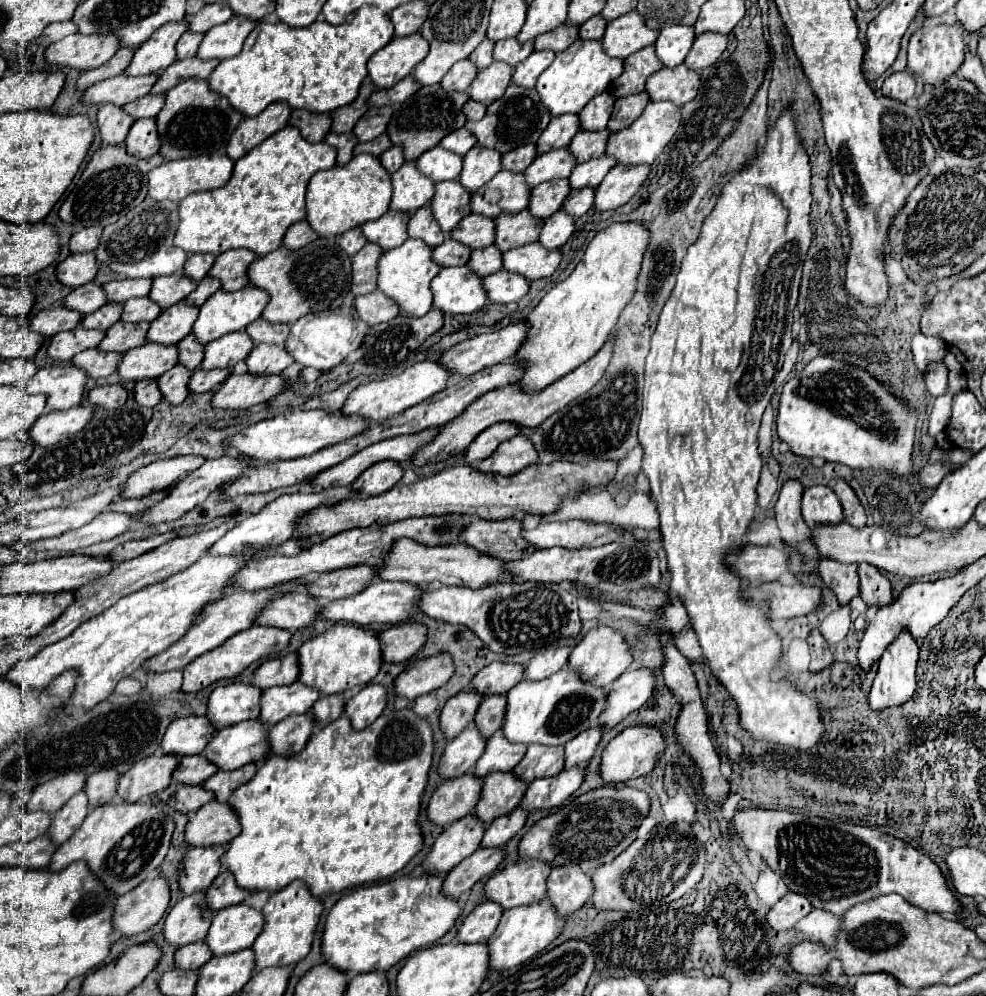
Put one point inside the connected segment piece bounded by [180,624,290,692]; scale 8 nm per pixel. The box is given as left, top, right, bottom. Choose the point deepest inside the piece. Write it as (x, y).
(229, 659)

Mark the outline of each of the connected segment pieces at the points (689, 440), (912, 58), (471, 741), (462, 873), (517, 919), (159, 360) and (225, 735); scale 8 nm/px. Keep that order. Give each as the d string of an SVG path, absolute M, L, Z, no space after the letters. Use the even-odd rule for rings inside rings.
M784 112L776 124L768 130L766 134L766 146L760 156L756 156L738 176L734 176L722 190L720 200L708 220L704 222L700 240L692 248L688 248L686 258L682 260L680 276L676 280L676 286L672 290L672 296L668 298L668 304L664 306L656 332L652 334L652 348L646 358L646 384L644 384L644 410L642 410L642 420L640 420L640 432L638 440L640 446L644 448L644 458L642 458L642 472L650 480L650 490L652 490L652 500L658 506L660 512L660 530L662 530L662 544L668 560L668 570L672 574L672 584L670 590L684 602L684 608L690 614L690 622L694 632L698 634L700 648L704 652L704 658L708 660L710 670L720 678L720 682L726 686L726 690L734 696L738 710L740 710L740 724L746 728L746 732L754 734L758 740L766 740L772 744L794 744L802 750L812 748L816 740L820 738L822 720L820 720L820 710L810 700L806 694L800 694L796 686L790 682L772 682L770 672L778 664L780 658L780 648L782 642L776 636L776 632L768 626L768 616L766 616L766 604L754 604L746 602L740 598L740 586L742 580L728 570L724 564L724 558L728 552L734 552L742 546L742 536L748 532L748 526L754 518L754 506L756 506L756 484L760 478L762 470L762 458L758 454L758 428L762 414L774 394L774 380L782 370L784 354L792 346L792 324L794 324L794 308L798 302L798 286L800 286L800 276L802 276L802 264L812 240L812 230L810 230L810 204L812 204L812 194L810 194L810 162L806 156L806 150L802 144L798 144L796 128L794 128L794 118L790 112Z
M932 26L920 28L908 46L908 72L922 80L924 86L944 84L964 62L964 32L954 26Z
M468 726L460 736L448 742L440 758L440 774L446 778L456 778L474 768L478 758L484 754L486 738L476 726Z
M502 846L476 850L472 856L462 860L458 866L454 866L448 872L442 892L452 896L452 898L458 898L464 892L470 892L470 888L478 880L490 876L504 862L504 858L506 858L506 852Z
M544 898L536 904L506 910L494 936L486 942L490 948L490 968L506 970L506 968L522 966L536 954L540 954L544 948L548 948L562 934L564 926L566 926L566 918L562 918L556 912L554 904L548 898Z
M148 342L140 348L132 348L124 352L122 362L118 366L118 374L130 380L146 380L146 378L160 378L164 372L178 364L178 348L176 346L162 346Z
M256 718L222 728L202 754L220 770L236 770L244 764L264 760L270 750L268 744L268 724Z

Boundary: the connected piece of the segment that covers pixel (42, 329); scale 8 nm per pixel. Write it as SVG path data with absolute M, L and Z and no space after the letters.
M56 304L52 308L46 308L46 310L38 312L30 320L30 328L44 334L46 338L52 338L58 332L76 328L82 318L84 318L84 314L80 314L76 310L70 310L70 308L62 306L62 304Z

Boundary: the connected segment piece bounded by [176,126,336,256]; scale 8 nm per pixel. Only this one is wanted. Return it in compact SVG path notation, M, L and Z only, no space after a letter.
M286 126L242 156L226 186L194 192L180 202L180 228L176 246L190 254L222 254L232 248L248 248L266 256L282 246L288 226L306 218L306 186L318 170L336 164L336 148L324 142L310 144L298 128Z

